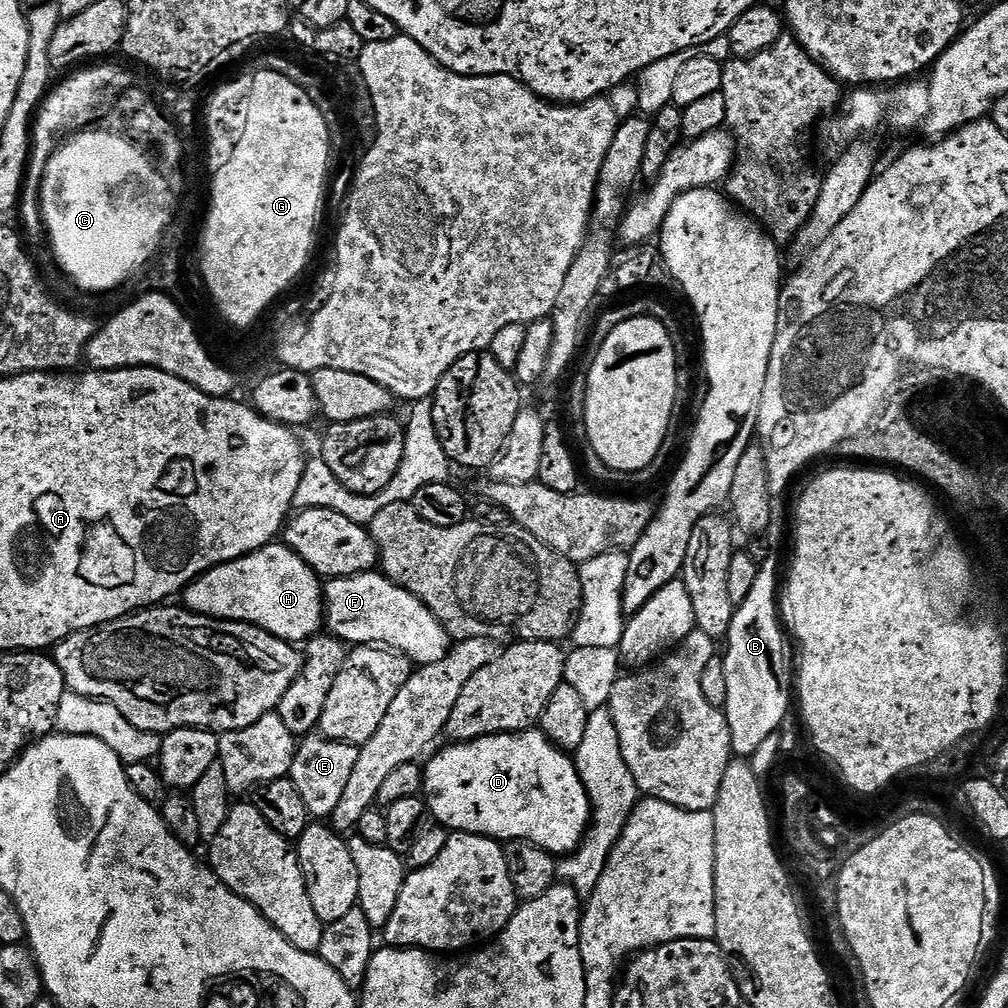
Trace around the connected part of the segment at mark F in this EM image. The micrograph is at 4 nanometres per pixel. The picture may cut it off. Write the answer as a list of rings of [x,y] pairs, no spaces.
[[[379,571],[337,576],[323,585],[326,628],[348,646],[383,646],[401,652],[413,665],[433,664],[446,656],[454,641],[438,618],[413,592],[400,588]]]

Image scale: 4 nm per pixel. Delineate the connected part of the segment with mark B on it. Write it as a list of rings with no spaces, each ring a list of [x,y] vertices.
[[[769,558],[760,564],[758,578],[754,578],[754,586],[750,594],[741,604],[735,605],[735,612],[726,635],[728,649],[723,649],[722,659],[726,670],[726,702],[722,709],[728,729],[733,753],[740,758],[750,758],[766,742],[766,738],[776,736],[781,731],[783,721],[788,716],[788,692],[784,689],[784,680],[780,671],[784,668],[784,640],[786,632],[782,627],[778,611],[778,580],[776,584],[775,559]]]

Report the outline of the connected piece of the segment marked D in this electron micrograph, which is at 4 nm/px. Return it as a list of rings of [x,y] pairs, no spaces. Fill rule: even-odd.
[[[525,730],[522,732],[502,732],[499,734],[489,734],[478,738],[477,740],[470,740],[467,742],[452,742],[447,745],[449,748],[441,750],[437,756],[429,755],[427,757],[428,765],[425,763],[422,768],[424,776],[424,786],[422,795],[428,805],[428,811],[431,819],[437,820],[440,824],[445,824],[446,827],[452,828],[453,833],[469,832],[475,836],[490,836],[493,840],[507,842],[509,840],[529,840],[540,847],[553,854],[571,854],[575,852],[576,847],[580,845],[581,840],[584,839],[584,833],[588,829],[590,823],[590,805],[588,803],[588,795],[586,794],[580,775],[576,769],[573,757],[562,749],[557,748],[556,745],[551,744],[544,733],[539,730]]]

